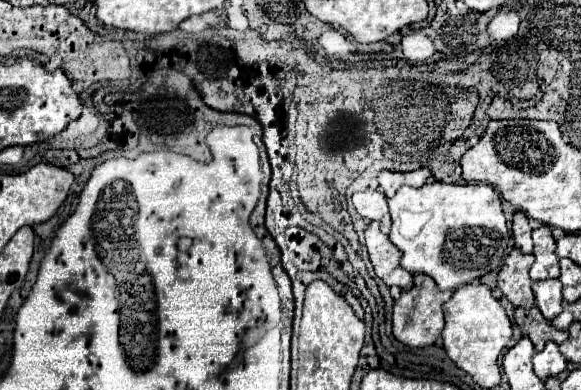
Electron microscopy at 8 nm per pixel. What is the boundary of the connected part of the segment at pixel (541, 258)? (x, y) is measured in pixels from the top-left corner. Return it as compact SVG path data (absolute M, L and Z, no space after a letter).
M540 226L532 232L534 238L534 256L536 262L530 268L532 280L546 280L546 278L558 278L560 266L556 256L556 242L552 238L552 230L548 226Z

